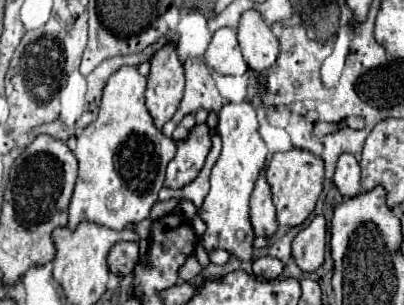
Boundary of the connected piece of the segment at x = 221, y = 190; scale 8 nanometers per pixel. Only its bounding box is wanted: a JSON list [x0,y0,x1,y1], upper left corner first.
[200,102,268,262]

